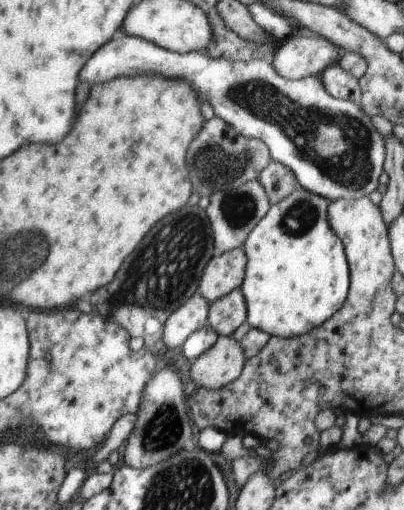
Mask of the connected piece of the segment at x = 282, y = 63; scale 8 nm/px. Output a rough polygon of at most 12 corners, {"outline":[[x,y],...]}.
{"outline":[[309,32],[293,33],[272,65],[297,80],[321,74],[339,61],[335,43]]}

